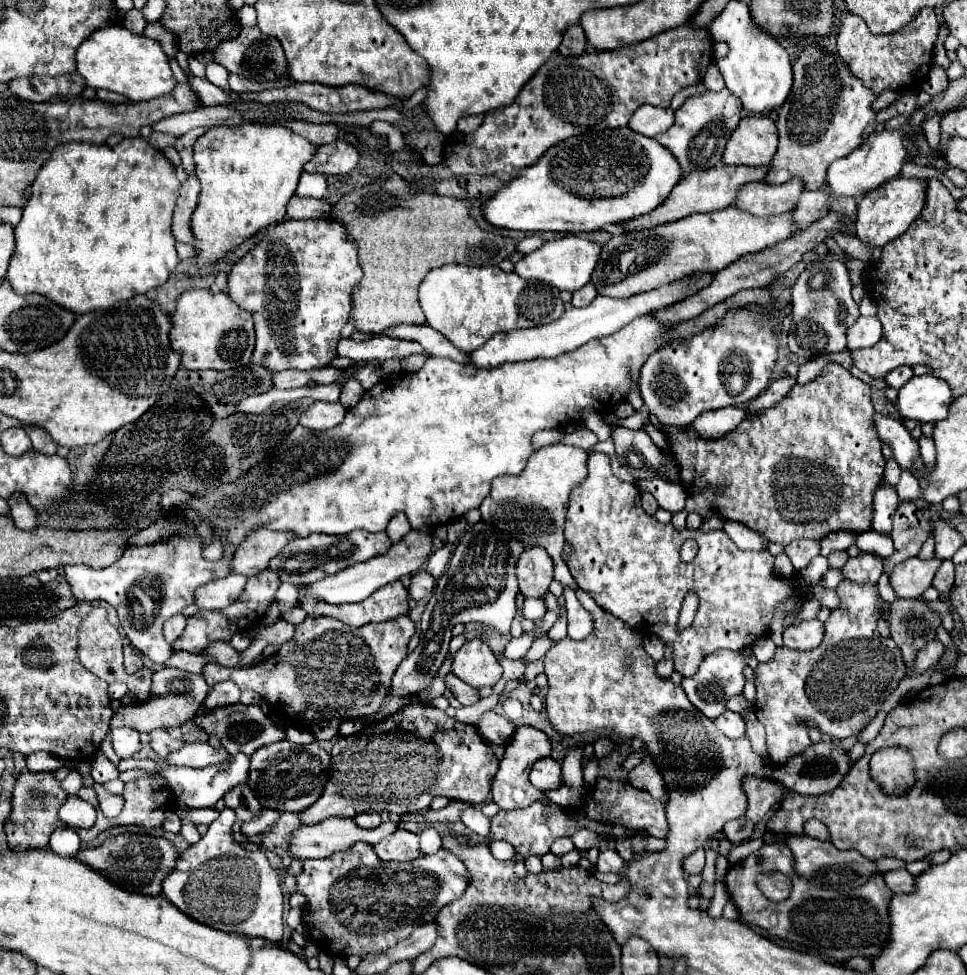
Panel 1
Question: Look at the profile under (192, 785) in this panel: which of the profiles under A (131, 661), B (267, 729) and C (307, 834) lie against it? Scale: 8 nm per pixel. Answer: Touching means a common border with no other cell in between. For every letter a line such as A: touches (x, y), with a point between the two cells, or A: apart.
A: apart
B: touches (241, 752)
C: apart

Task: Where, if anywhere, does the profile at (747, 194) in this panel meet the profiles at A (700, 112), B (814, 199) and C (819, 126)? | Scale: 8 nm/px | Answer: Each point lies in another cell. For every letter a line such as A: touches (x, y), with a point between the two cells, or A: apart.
A: apart
B: touches (797, 200)
C: touches (787, 181)

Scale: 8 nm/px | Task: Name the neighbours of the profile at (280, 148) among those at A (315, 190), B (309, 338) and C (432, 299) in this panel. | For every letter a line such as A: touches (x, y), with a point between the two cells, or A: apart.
A: touches (297, 183)
B: touches (268, 226)
C: apart

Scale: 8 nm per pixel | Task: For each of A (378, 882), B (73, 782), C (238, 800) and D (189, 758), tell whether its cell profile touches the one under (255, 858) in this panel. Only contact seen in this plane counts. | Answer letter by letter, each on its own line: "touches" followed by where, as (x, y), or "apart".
A: touches (301, 869)
B: apart
C: touches (233, 810)
D: apart

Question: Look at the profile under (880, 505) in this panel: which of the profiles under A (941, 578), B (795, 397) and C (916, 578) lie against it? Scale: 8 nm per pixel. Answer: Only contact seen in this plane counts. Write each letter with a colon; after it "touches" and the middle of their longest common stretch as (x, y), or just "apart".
A: apart
B: touches (872, 504)
C: apart

